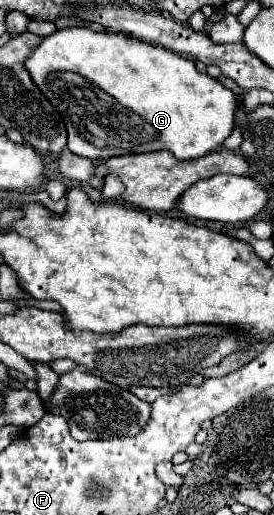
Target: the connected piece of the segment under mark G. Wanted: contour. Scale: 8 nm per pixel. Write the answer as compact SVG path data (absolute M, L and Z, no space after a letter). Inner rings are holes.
M63 28L43 38L33 56L25 62L33 82L59 110L67 126L67 148L91 160L111 156L171 150L177 160L193 160L215 152L235 128L237 96L219 80L195 68L193 60L181 58L161 46L139 42L127 34L93 32L89 28ZM113 98L125 108L113 108Z

